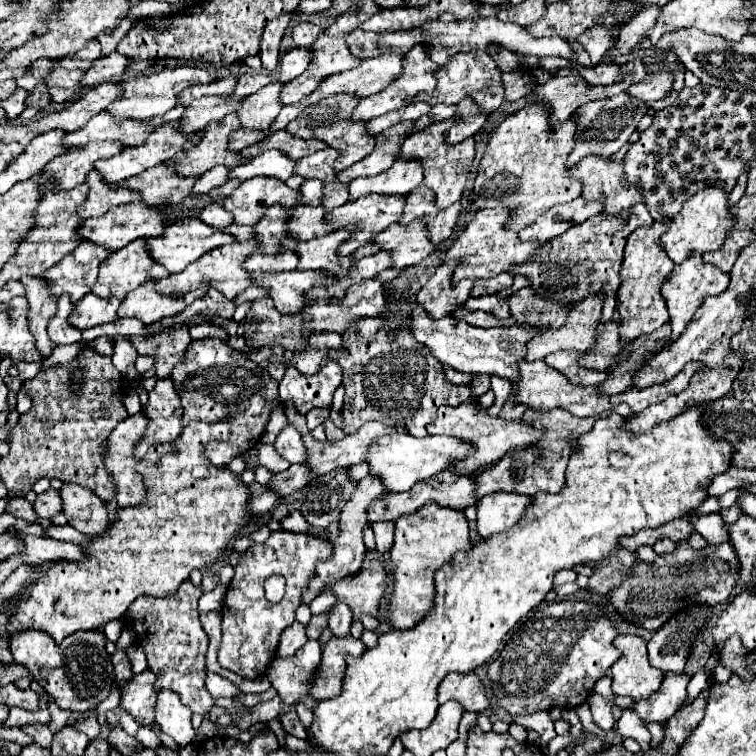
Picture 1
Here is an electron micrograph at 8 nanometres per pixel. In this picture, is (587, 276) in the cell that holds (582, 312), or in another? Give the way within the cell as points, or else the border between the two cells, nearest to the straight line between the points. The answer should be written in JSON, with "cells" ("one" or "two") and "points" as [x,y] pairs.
{"cells":"two","points":[[574,304],[581,302],[585,297],[588,297],[589,295],[603,293],[605,296],[605,302],[602,310],[602,320],[600,320],[600,323]]}

